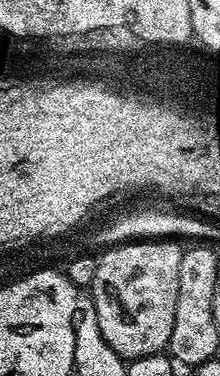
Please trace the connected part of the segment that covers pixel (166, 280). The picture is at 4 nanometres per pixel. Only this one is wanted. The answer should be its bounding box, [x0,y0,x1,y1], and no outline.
[90,240,184,360]

